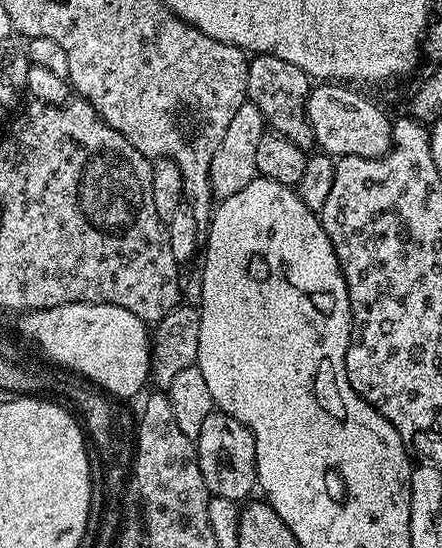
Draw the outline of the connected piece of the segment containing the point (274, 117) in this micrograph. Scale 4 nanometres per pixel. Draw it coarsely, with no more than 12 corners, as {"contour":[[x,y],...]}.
{"contour":[[258,53],[247,99],[270,130],[314,148],[305,101],[311,78]]}

